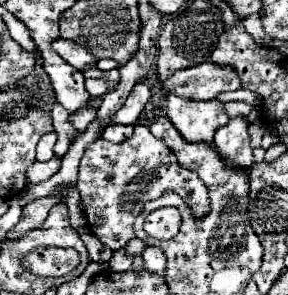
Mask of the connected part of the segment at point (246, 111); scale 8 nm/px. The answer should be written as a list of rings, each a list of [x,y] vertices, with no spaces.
[[[232,101],[224,104],[224,110],[230,118],[247,117],[253,110],[253,106],[242,101]]]

